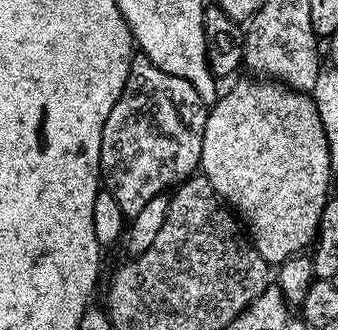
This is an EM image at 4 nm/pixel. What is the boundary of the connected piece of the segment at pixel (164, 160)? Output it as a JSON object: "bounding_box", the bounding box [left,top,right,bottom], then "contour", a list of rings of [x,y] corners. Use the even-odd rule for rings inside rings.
{"bounding_box":[99,56,208,219],"contour":[[[139,56],[132,61],[125,88],[105,120],[99,161],[102,189],[112,194],[124,219],[135,218],[149,200],[200,169],[208,111],[189,80],[161,72],[148,58]]]}

